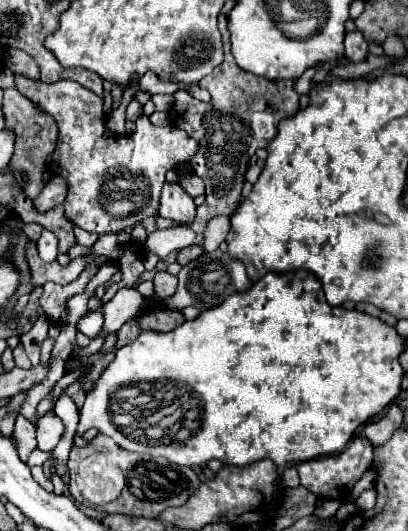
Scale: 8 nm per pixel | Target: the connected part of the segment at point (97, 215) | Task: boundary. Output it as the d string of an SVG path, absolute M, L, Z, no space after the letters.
M16 75L16 89L28 97L30 101L38 103L48 115L52 115L58 123L58 141L56 149L50 157L52 167L56 173L64 175L68 179L68 197L64 201L66 217L76 223L84 231L92 233L118 233L124 227L132 227L138 221L144 221L146 217L154 217L158 213L158 199L165 182L166 171L170 168L179 168L190 165L190 159L196 151L196 141L184 131L176 129L174 125L168 127L156 127L150 123L146 115L140 115L136 119L136 131L132 135L120 135L112 139L104 139L100 133L104 133L104 113L102 113L102 101L92 91L84 89L76 81L58 81L58 83L42 83L42 81L30 81L22 75Z

